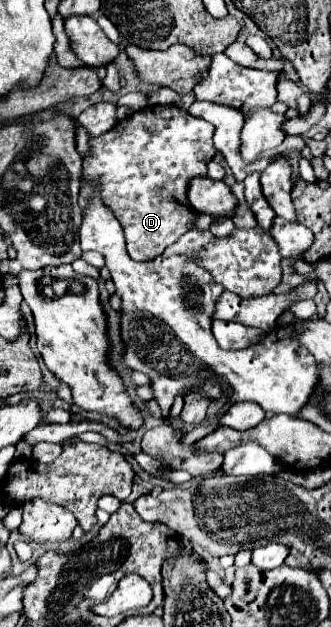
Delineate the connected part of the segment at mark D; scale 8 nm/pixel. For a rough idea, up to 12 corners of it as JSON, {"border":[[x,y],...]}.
{"border":[[151,105],[91,141],[83,179],[147,261],[191,229],[211,123]]}

